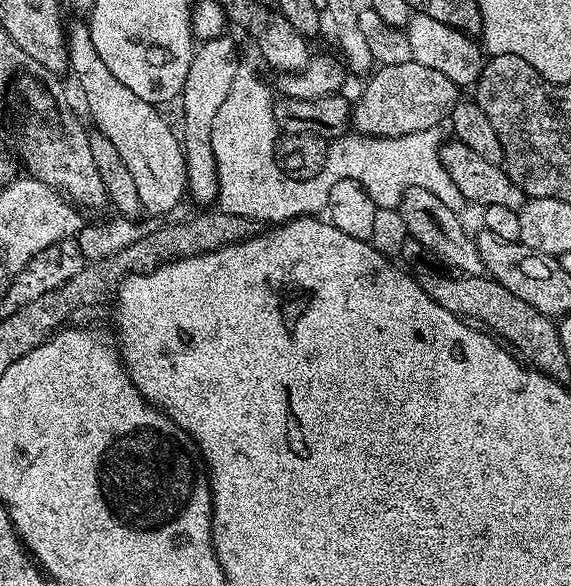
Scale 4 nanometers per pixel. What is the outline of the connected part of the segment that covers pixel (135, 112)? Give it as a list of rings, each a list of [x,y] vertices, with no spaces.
[[[81,18],[67,28],[67,51],[69,53],[69,70],[73,72],[85,98],[85,104],[95,122],[96,131],[111,139],[123,164],[131,171],[131,178],[134,179],[135,190],[138,191],[142,209],[148,214],[167,214],[175,209],[182,198],[186,197],[188,191],[188,180],[186,178],[186,166],[188,159],[182,150],[182,141],[177,132],[167,124],[166,120],[159,114],[160,109],[139,98],[138,95],[126,84],[119,82],[108,69],[103,58],[91,39],[90,26],[86,19]]]

